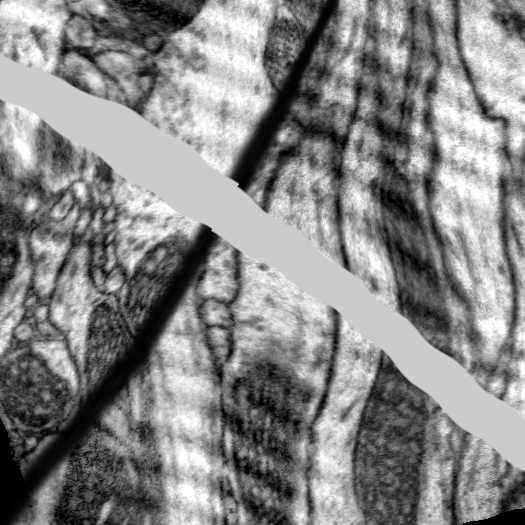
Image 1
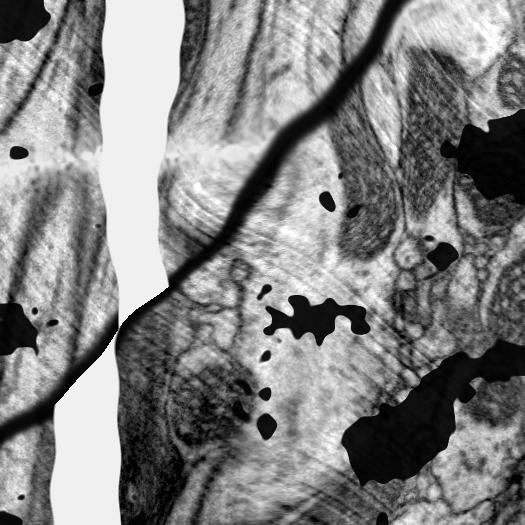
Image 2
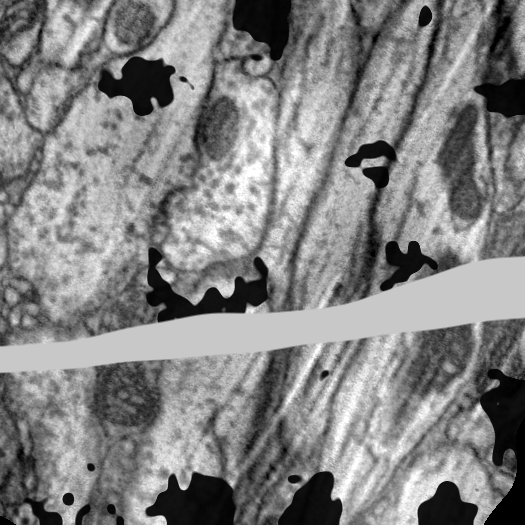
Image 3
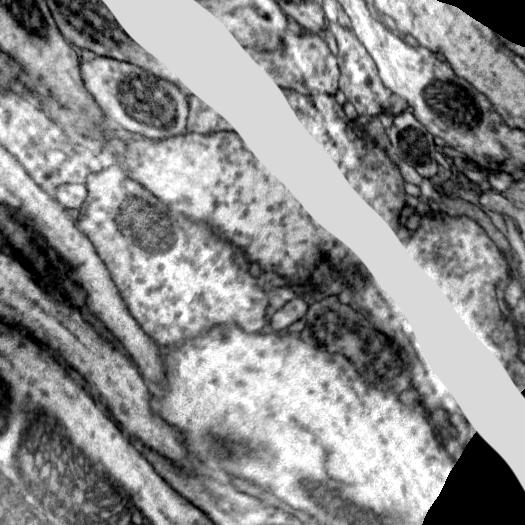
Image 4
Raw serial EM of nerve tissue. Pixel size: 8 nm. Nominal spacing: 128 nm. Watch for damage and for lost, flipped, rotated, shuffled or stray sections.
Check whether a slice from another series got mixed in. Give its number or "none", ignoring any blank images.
none

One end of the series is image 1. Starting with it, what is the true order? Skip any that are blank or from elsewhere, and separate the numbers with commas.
1, 2, 3, 4

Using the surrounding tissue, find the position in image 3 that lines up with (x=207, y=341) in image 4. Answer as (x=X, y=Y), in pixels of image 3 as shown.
(x=223, y=256)

